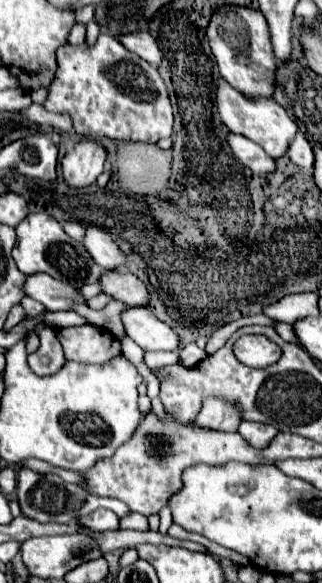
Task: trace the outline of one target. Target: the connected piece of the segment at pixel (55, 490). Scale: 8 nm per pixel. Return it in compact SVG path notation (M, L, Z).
M20 467L18 471L18 485L16 485L16 493L18 493L18 501L22 507L22 513L30 519L36 519L40 523L72 523L78 517L90 515L92 511L96 511L98 507L106 507L110 511L114 511L118 517L124 517L130 513L130 509L118 501L118 499L110 499L110 497L96 497L86 493L84 489L80 489L78 485L66 483L62 477L54 475L54 473L46 473L40 475L28 467Z

